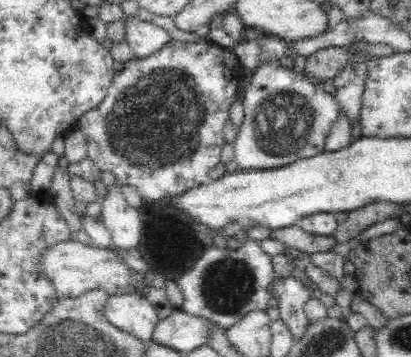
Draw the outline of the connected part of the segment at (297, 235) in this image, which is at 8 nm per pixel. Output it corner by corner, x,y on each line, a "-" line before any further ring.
296,224
290,227
270,230
268,238
278,240
289,248
306,252
307,254
328,252
334,245
332,236
308,234
296,227

